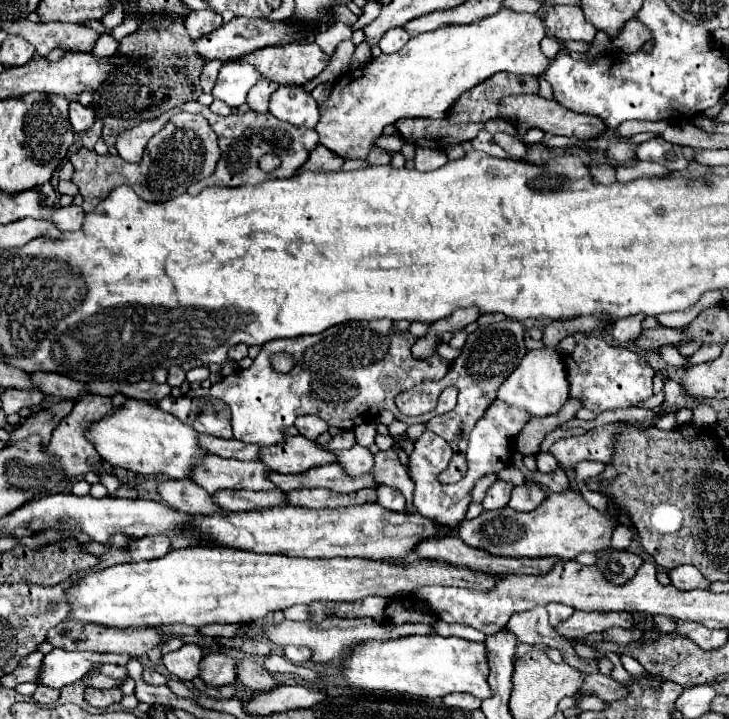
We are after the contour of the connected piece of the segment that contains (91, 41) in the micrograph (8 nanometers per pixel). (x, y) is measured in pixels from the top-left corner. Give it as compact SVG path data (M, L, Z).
M23 19L15 23L3 21L1 29L9 35L25 37L29 43L35 45L37 55L41 57L47 57L57 47L65 51L91 53L99 39L97 31L81 23L31 23Z

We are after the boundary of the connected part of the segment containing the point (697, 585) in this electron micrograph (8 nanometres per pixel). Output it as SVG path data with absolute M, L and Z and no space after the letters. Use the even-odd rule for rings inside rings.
M681 565L673 571L669 571L671 583L681 589L681 591L691 591L691 589L709 589L711 581L707 581L697 567L693 565Z

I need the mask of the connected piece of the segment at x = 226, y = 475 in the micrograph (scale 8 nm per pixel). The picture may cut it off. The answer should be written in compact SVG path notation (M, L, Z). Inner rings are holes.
M209 455L201 465L197 465L197 473L189 477L197 481L207 493L215 493L217 489L249 489L249 491L267 491L275 489L275 485L267 479L269 467L261 461L237 461Z

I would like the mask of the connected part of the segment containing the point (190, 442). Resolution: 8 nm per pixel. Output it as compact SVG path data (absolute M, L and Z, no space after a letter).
M125 399L117 411L97 421L97 425L89 429L89 441L93 441L101 459L113 467L141 475L167 475L169 479L189 477L193 459L207 455L199 449L197 431L193 427L141 399Z

